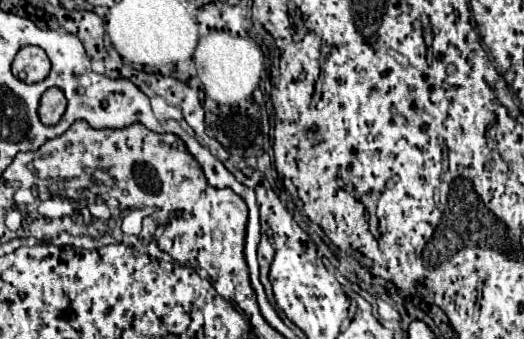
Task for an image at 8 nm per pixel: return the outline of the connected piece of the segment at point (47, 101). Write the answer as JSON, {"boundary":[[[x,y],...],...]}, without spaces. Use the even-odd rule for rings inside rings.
{"boundary":[[[48,88],[40,100],[40,120],[44,124],[58,124],[66,110],[66,96],[60,88]]]}

